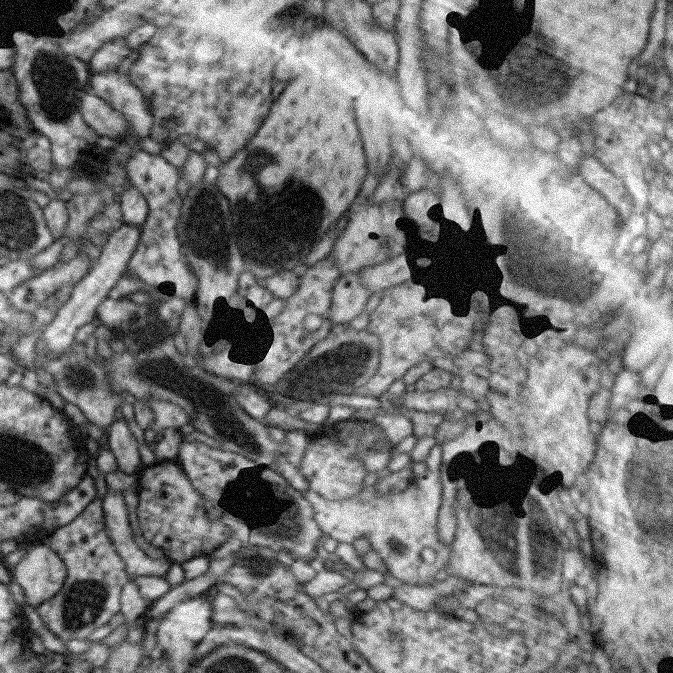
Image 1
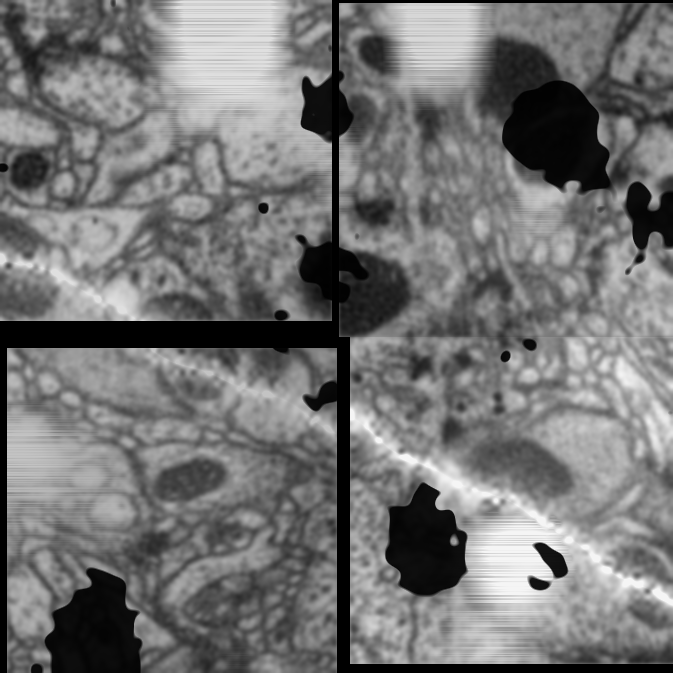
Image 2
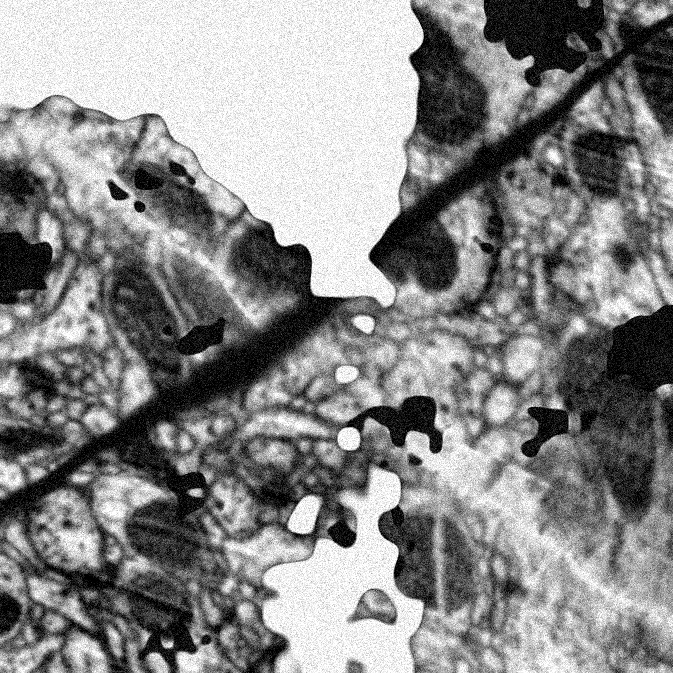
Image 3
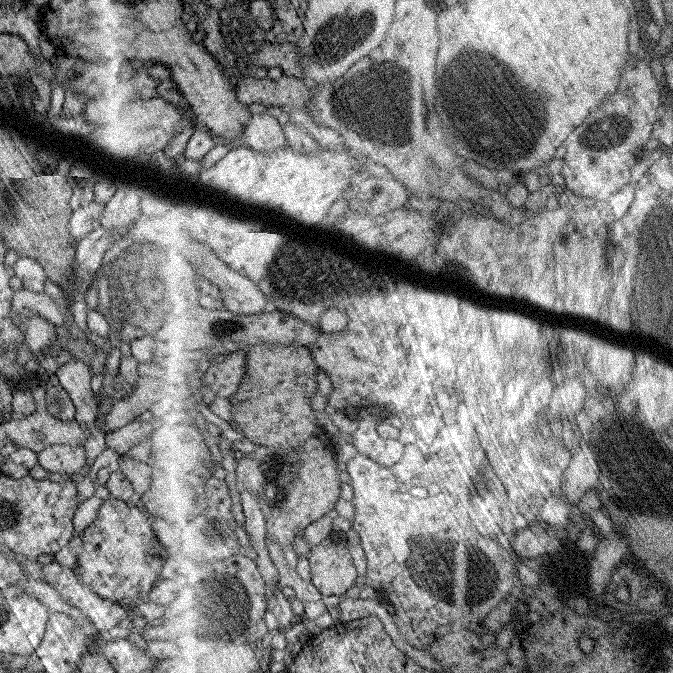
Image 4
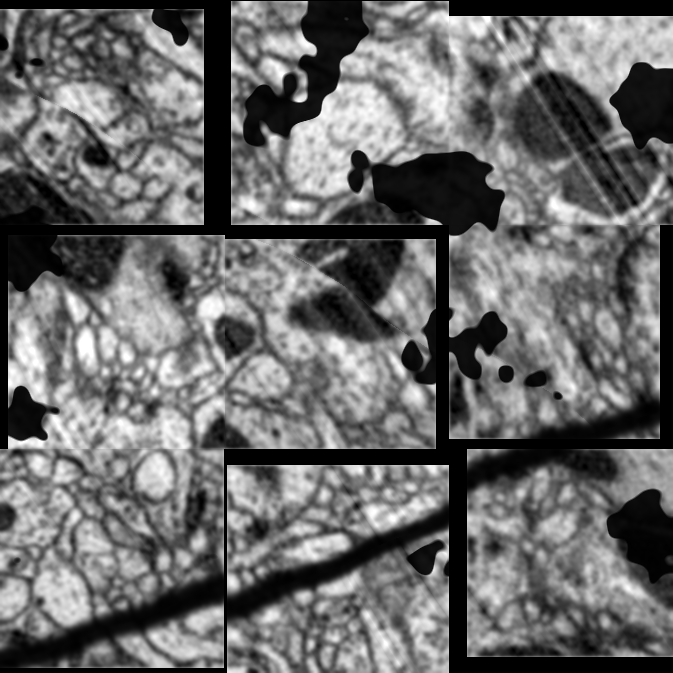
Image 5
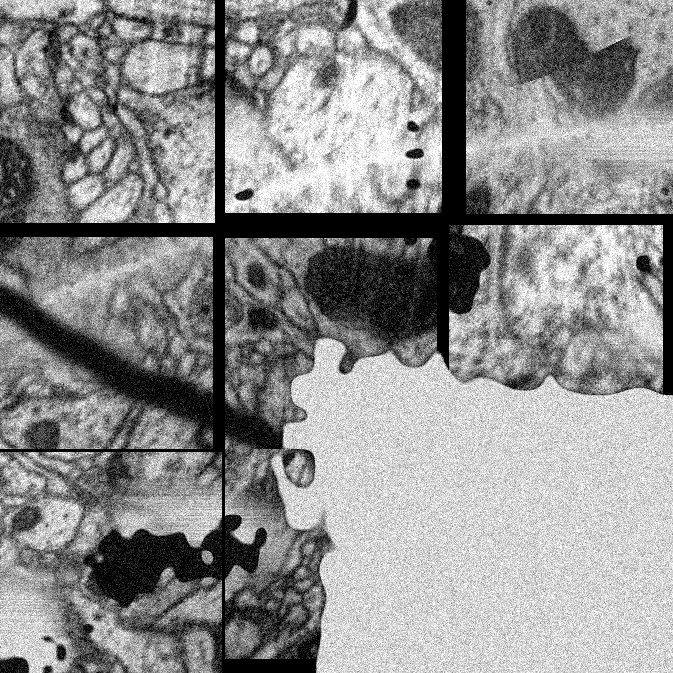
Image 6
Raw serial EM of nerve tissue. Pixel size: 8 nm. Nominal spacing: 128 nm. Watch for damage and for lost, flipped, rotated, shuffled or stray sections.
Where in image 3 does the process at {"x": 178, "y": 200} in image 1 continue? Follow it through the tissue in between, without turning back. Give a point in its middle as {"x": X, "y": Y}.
{"x": 80, "y": 322}

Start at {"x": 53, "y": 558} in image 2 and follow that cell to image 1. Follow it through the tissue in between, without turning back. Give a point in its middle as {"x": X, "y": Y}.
{"x": 171, "y": 509}

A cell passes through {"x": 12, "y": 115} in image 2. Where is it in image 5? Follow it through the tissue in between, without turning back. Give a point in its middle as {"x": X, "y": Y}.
{"x": 85, "y": 105}

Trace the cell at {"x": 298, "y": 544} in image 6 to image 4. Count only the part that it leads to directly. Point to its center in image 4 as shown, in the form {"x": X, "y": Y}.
{"x": 279, "y": 612}

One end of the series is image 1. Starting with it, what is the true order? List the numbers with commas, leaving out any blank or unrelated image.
1, 3, 4, 6, 5, 2

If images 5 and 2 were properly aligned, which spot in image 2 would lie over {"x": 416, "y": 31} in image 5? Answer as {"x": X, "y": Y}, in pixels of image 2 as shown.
{"x": 356, "y": 36}

